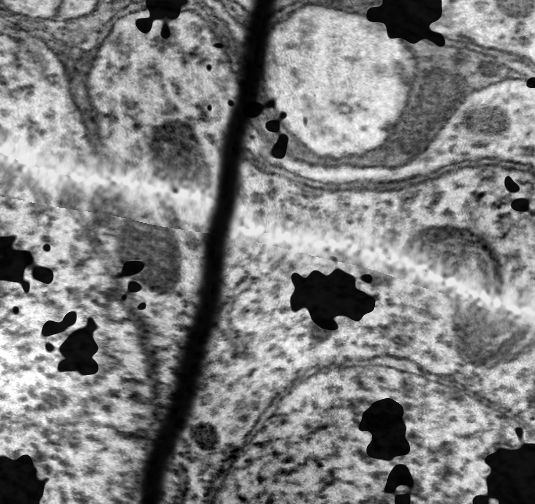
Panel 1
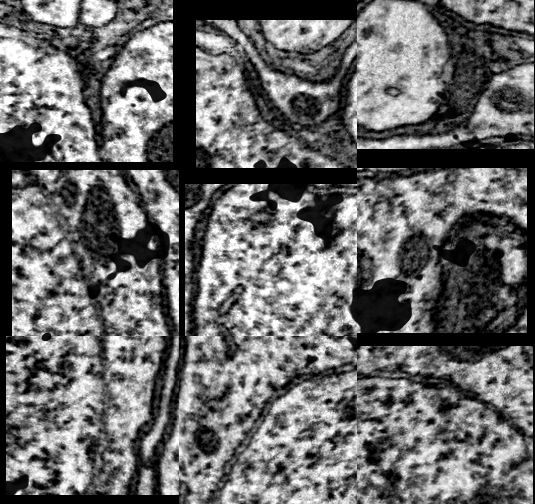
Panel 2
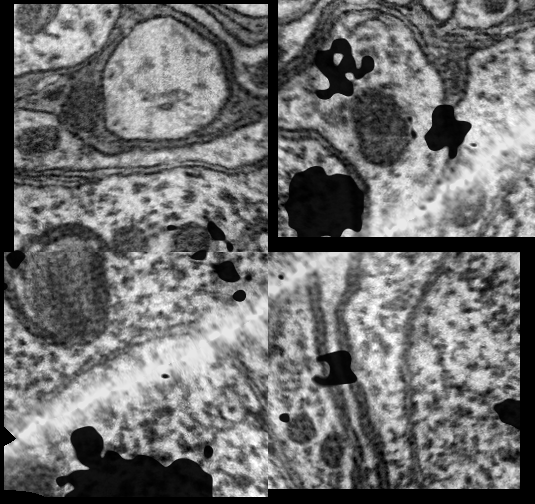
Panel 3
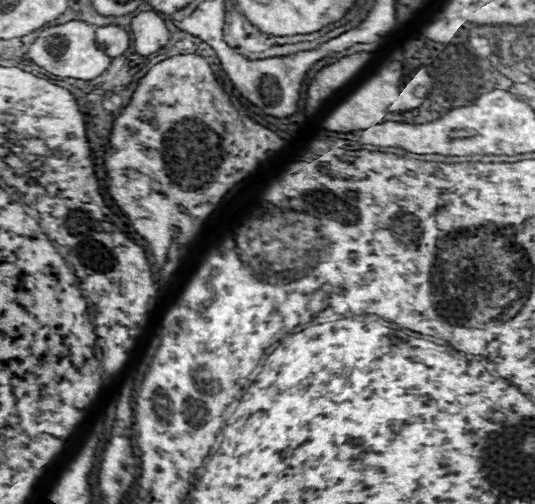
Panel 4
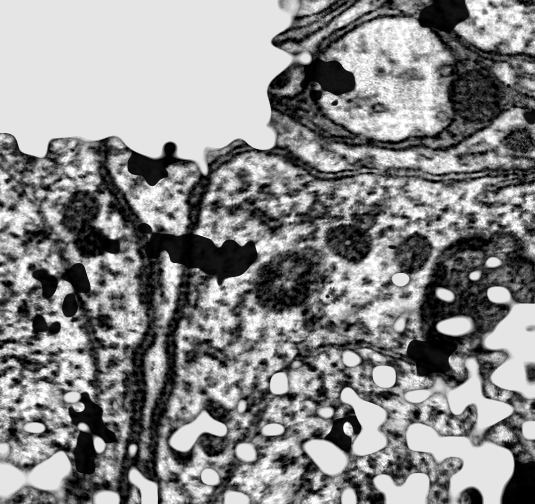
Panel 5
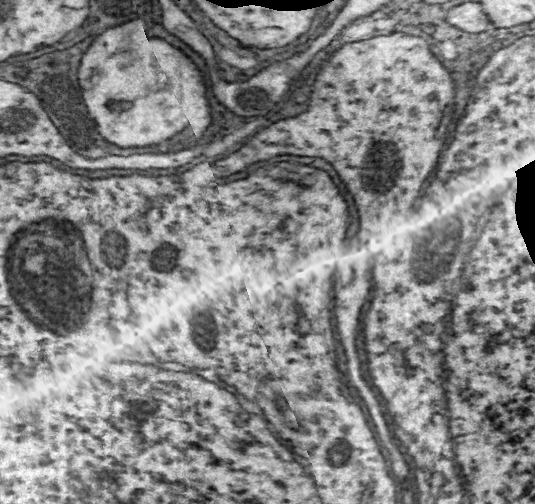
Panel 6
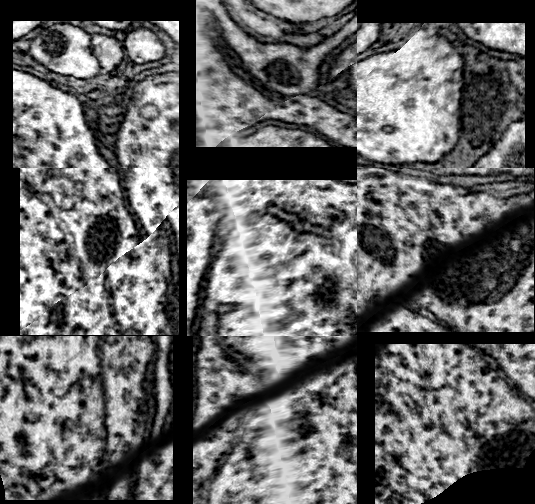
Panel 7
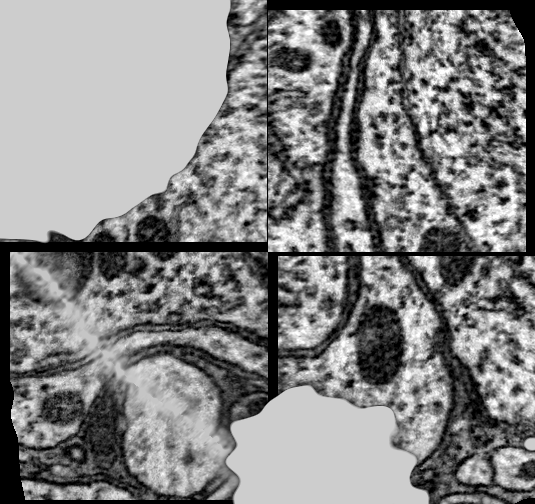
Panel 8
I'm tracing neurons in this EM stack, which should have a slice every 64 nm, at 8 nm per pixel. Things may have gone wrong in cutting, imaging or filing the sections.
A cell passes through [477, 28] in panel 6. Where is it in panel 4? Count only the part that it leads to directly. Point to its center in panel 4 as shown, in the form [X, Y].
[116, 43]

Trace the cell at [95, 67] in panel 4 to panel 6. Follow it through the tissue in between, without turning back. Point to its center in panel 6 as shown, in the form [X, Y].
[507, 8]

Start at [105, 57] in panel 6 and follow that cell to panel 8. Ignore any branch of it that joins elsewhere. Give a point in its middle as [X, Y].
[174, 447]

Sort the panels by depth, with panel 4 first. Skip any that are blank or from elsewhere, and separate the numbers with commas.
4, 5, 7, 3, 8, 2, 1, 6

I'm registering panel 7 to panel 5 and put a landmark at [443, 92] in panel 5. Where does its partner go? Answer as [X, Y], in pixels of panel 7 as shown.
[448, 104]

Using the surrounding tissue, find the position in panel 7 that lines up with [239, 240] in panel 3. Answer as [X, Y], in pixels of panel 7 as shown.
[340, 256]

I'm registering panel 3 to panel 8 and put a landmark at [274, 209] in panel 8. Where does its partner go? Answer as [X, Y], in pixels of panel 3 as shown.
[283, 262]

